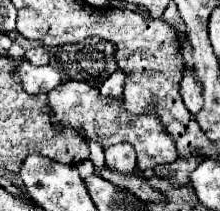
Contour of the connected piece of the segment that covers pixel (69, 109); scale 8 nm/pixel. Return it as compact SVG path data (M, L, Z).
M69 80L57 86L57 90L51 90L47 94L47 108L51 112L51 122L55 128L73 128L79 136L99 142L103 148L129 142L137 152L139 170L155 168L159 164L171 164L177 160L175 142L165 134L165 128L157 122L157 114L149 112L143 116L133 116L123 108L121 100L103 98L99 94L99 88L93 88L91 84Z

